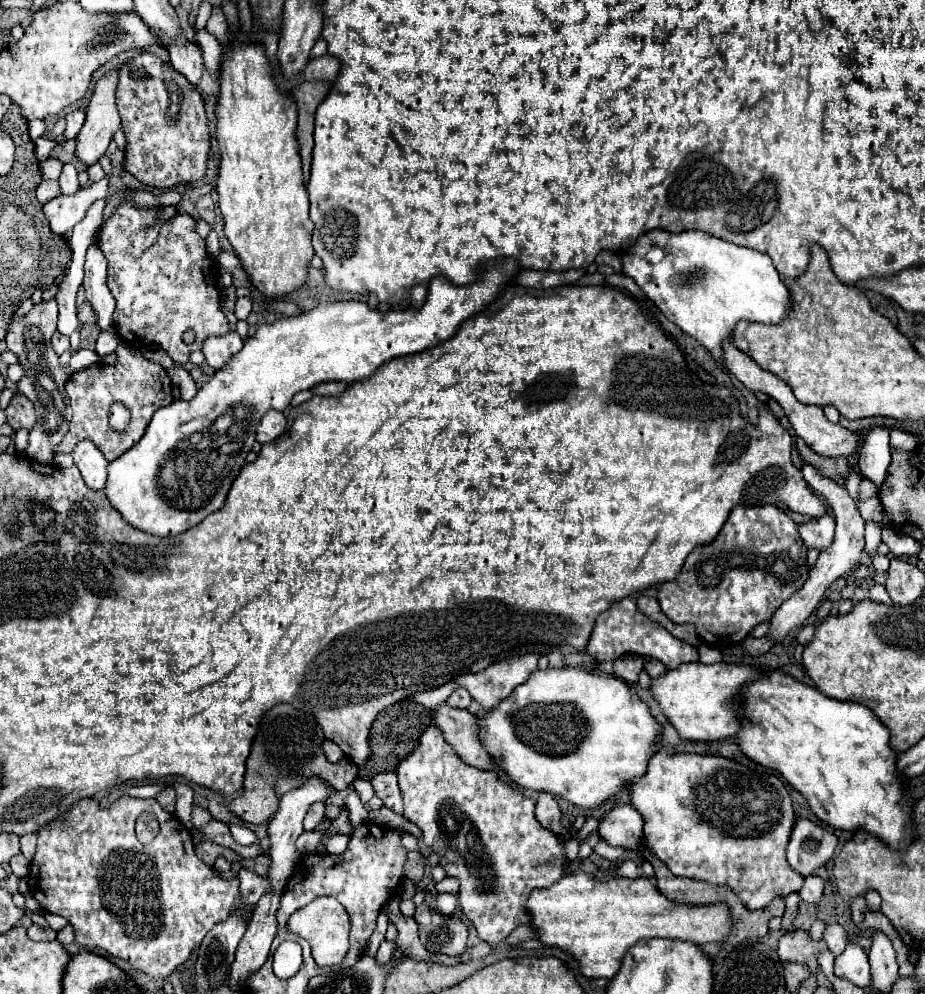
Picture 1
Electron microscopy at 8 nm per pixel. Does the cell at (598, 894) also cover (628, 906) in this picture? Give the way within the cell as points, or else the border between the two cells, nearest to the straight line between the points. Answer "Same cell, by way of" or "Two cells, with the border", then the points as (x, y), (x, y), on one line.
Same cell, by way of (613, 896)

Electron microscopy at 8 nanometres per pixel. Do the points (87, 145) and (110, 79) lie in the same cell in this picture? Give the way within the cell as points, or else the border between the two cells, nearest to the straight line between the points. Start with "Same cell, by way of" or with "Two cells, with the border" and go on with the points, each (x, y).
Same cell, by way of (93, 133)

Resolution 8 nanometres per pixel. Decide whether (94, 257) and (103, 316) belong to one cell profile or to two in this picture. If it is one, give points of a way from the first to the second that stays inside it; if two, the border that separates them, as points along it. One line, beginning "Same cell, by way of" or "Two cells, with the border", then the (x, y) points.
Same cell, by way of (96, 287)

